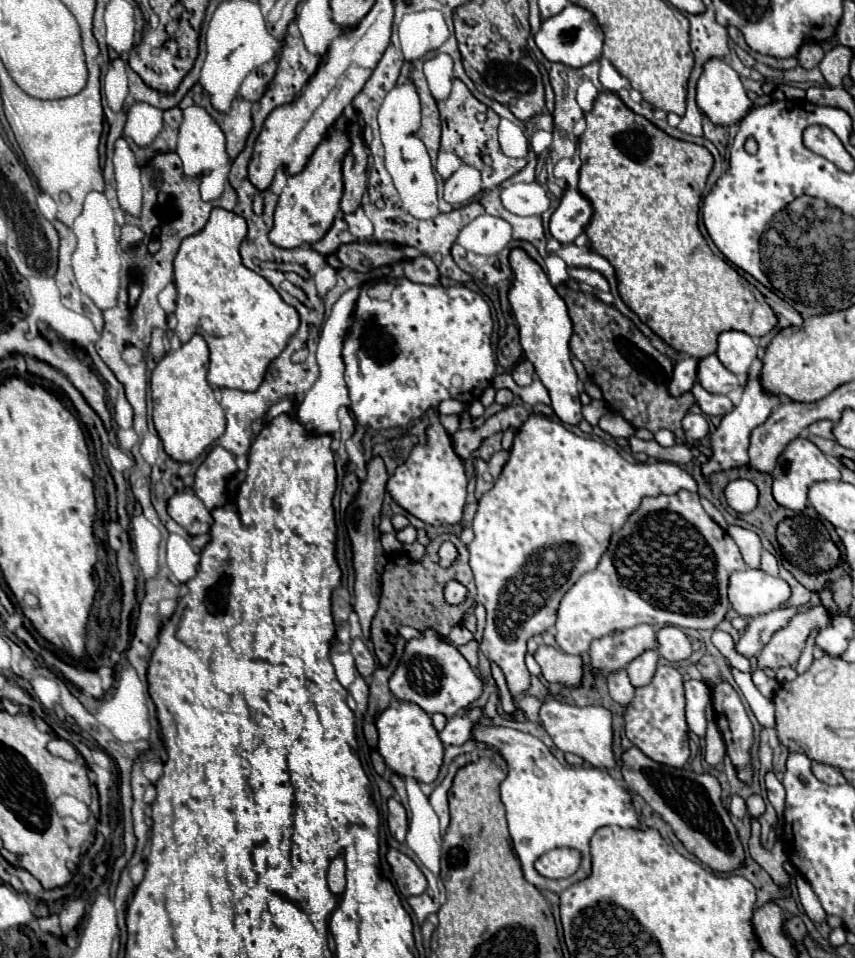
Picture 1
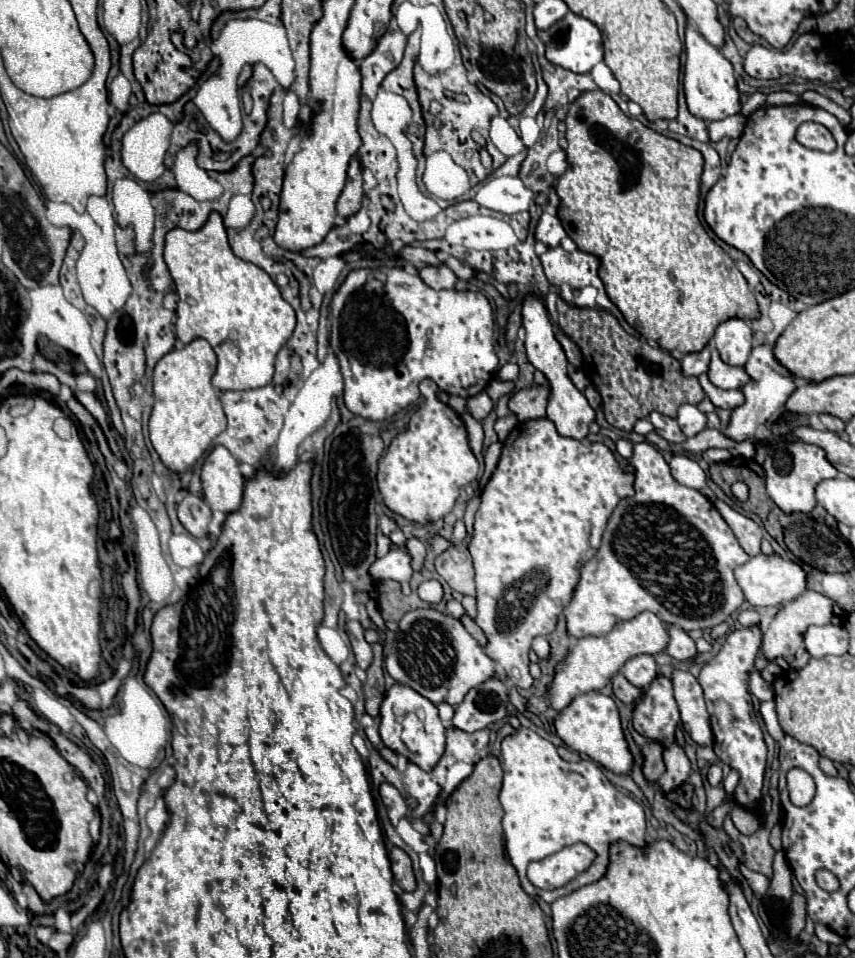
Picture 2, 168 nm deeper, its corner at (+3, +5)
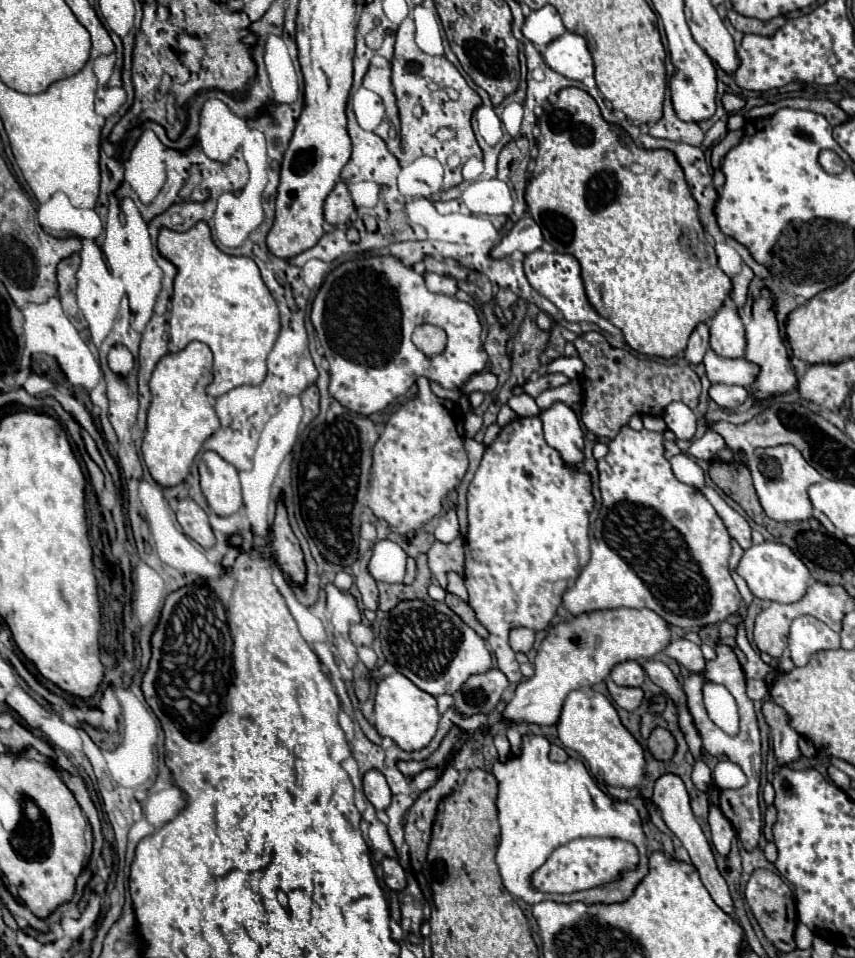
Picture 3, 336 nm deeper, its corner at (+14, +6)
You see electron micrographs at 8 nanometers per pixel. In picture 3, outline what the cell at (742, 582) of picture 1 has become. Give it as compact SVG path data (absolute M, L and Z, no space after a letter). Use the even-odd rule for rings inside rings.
M764 541L760 545L752 545L750 549L746 549L738 563L736 573L746 579L750 591L756 597L768 599L768 601L778 601L778 603L794 603L798 599L802 599L808 589L808 583L812 579L804 561L788 545L784 545L780 541L768 541L768 543Z

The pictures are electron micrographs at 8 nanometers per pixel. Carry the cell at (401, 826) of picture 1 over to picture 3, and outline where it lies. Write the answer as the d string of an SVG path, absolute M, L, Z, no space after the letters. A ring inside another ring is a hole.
M370 769L364 773L364 795L376 809L388 809L392 799L390 787L386 783L386 777L380 771Z

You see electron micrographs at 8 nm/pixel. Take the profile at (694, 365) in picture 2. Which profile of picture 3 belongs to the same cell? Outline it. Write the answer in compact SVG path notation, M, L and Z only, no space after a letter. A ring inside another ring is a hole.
M706 323L696 325L696 329L694 329L692 335L690 335L688 347L686 347L686 351L684 351L686 361L690 361L690 363L694 363L694 365L702 363L702 357L704 357L706 349L708 349L708 337L710 337L710 335L708 335L708 325L706 325Z

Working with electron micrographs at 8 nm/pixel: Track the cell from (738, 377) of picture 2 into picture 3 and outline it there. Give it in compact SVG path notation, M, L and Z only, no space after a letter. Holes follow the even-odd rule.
M712 349L706 351L704 355L704 365L706 365L706 375L712 383L724 383L724 385L742 385L742 387L752 387L756 381L760 367L746 357L738 359L726 359L716 355Z

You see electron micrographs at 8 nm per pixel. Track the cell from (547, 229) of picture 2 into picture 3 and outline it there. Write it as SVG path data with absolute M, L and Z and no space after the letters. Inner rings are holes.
M524 215L522 219L516 221L516 225L510 229L510 233L506 233L502 237L502 241L490 251L492 259L504 259L510 257L514 251L522 251L524 255L540 249L540 245L544 243L542 231L538 229L538 225L534 223L534 219L530 215Z

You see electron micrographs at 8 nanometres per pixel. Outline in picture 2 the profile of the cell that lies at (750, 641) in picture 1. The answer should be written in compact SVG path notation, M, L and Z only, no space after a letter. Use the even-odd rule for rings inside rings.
M749 626L735 630L727 636L721 652L701 668L699 684L705 690L707 712L711 716L711 730L715 736L713 750L721 762L729 764L739 772L739 784L735 790L735 802L743 808L755 810L761 802L761 786L767 764L767 748L763 742L763 732L755 718L751 696L747 692L749 670L755 670L753 662L761 646L761 626Z

